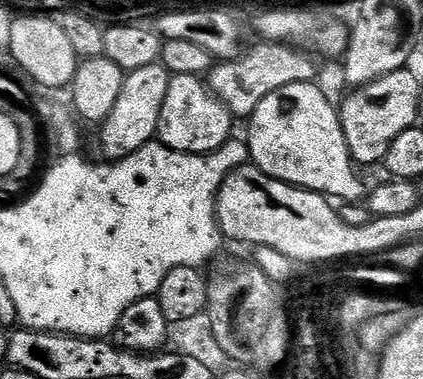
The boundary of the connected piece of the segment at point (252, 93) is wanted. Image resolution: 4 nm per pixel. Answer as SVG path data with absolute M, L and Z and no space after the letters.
M257 43L257 48L249 47L236 60L222 60L213 63L206 76L208 89L232 111L233 117L251 118L258 102L274 90L291 84L307 84L315 81L317 61L307 51L293 48L291 44Z

